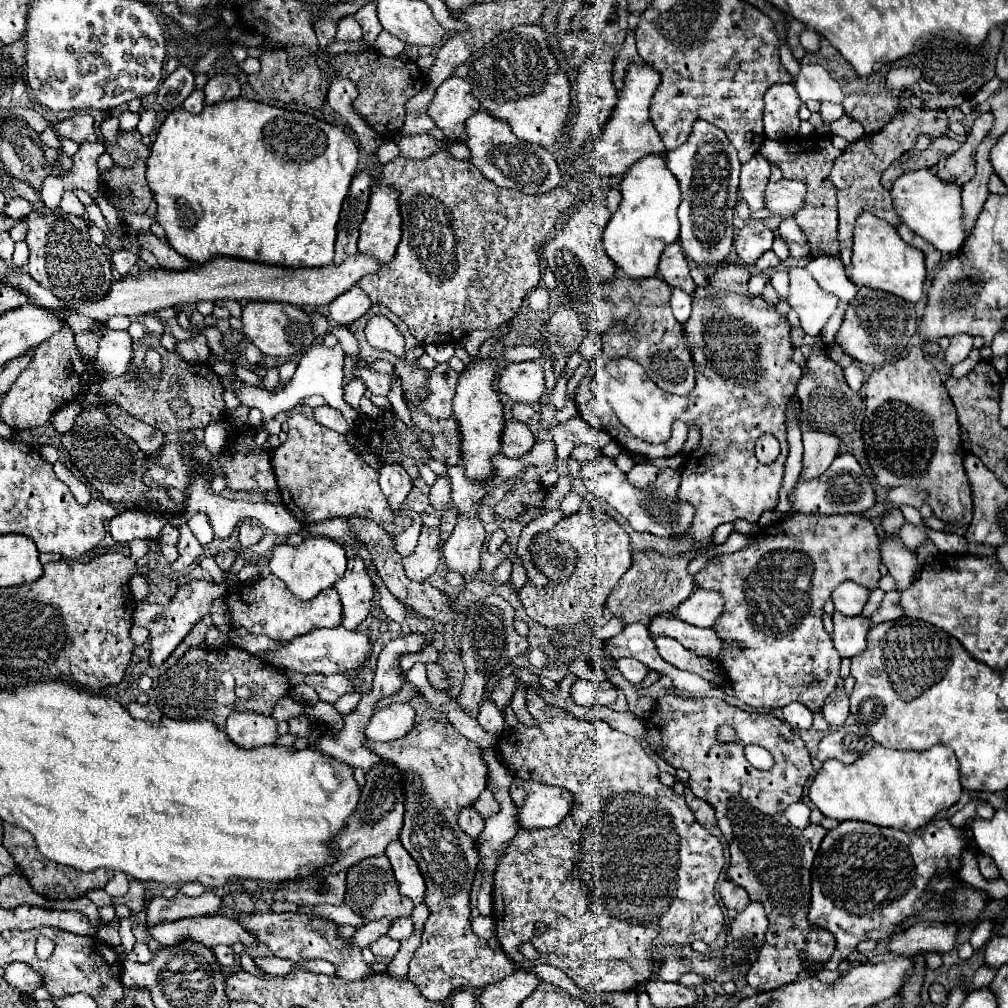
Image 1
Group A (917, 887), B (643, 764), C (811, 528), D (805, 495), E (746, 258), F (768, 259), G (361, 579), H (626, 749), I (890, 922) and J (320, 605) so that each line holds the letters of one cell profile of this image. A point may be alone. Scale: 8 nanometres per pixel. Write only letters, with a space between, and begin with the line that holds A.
A I
B H
C
D
E
F
G
J

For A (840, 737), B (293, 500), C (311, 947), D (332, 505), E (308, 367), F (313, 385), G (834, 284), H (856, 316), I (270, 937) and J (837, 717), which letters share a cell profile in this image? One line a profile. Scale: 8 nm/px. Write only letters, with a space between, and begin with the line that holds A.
A
B D
C I
E F
G
H
J

